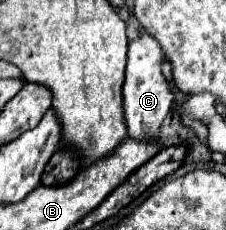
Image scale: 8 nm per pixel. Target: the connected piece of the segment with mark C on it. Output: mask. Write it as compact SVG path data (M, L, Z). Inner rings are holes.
M143 34L141 38L129 42L129 58L127 58L125 84L123 84L123 114L125 114L127 132L135 140L147 140L159 136L159 126L171 110L173 96L169 92L165 76L161 74L163 60L165 54L161 46L149 34Z

